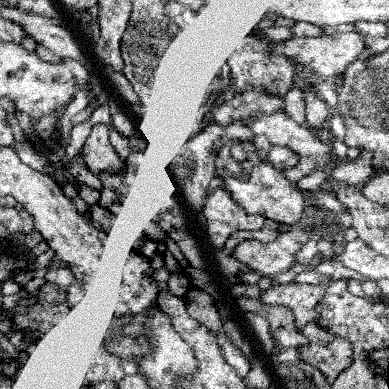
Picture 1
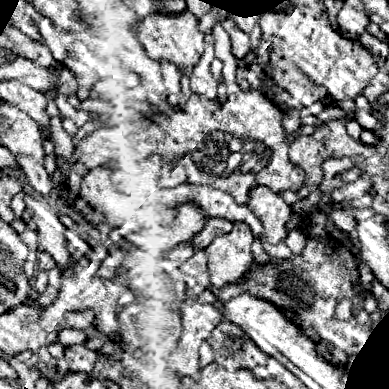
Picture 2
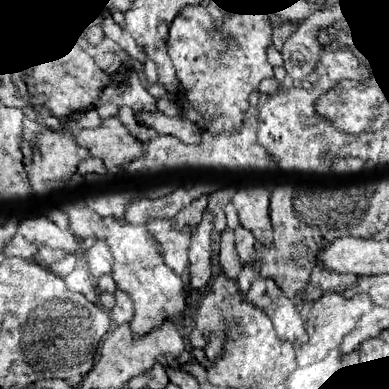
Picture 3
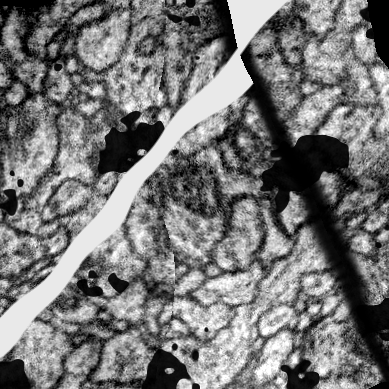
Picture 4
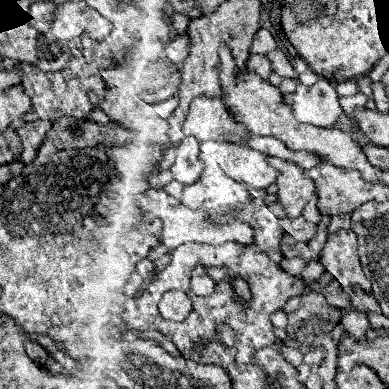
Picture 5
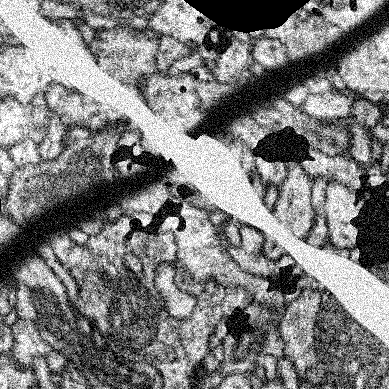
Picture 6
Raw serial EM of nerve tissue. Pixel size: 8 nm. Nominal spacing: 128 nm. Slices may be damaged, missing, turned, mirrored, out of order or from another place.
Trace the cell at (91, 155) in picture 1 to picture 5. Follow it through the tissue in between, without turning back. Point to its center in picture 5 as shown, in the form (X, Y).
(182, 226)

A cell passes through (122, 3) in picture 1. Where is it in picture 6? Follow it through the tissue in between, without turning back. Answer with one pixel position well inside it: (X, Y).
(172, 96)

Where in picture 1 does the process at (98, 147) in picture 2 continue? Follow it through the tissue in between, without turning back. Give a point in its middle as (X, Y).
(268, 258)

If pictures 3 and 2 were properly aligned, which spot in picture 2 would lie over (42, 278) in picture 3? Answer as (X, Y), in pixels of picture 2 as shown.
(2, 221)

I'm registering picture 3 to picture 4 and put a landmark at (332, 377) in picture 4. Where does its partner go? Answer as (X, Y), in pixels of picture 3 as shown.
(4, 298)

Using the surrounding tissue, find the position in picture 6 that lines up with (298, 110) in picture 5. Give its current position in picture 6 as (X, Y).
(322, 111)

